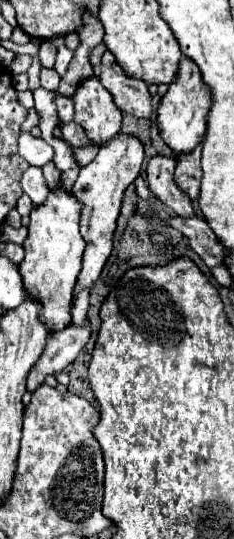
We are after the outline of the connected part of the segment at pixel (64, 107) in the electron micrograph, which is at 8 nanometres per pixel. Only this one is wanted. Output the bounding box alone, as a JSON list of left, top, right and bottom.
[55,92,73,122]

